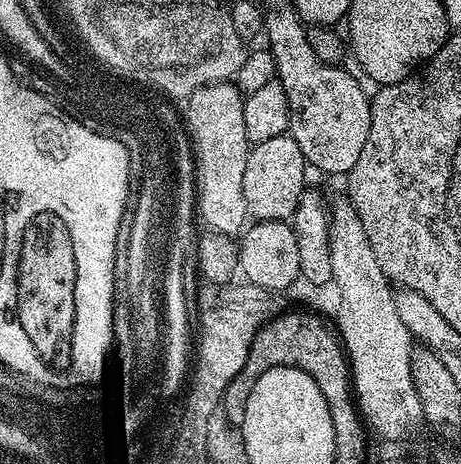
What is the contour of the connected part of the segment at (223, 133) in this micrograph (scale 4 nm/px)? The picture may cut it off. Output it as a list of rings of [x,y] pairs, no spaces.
[[[210,82],[187,97],[183,123],[191,136],[195,156],[196,210],[200,222],[211,231],[237,237],[247,223],[243,201],[243,169],[247,169],[250,142],[243,125],[245,96],[236,82]]]

